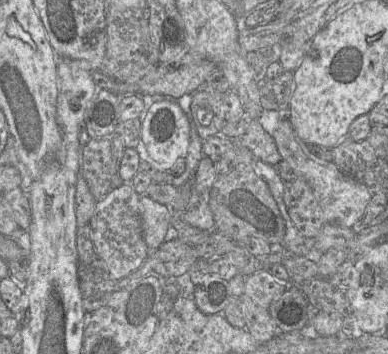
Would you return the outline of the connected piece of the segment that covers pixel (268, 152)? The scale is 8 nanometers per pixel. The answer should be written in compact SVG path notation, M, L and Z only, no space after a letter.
M253 120L245 134L242 135L239 139L232 140L238 140L238 143L247 147L253 153L255 159L259 159L272 166L276 166L281 160L283 160L277 149L273 136L268 134L263 129L258 120Z

